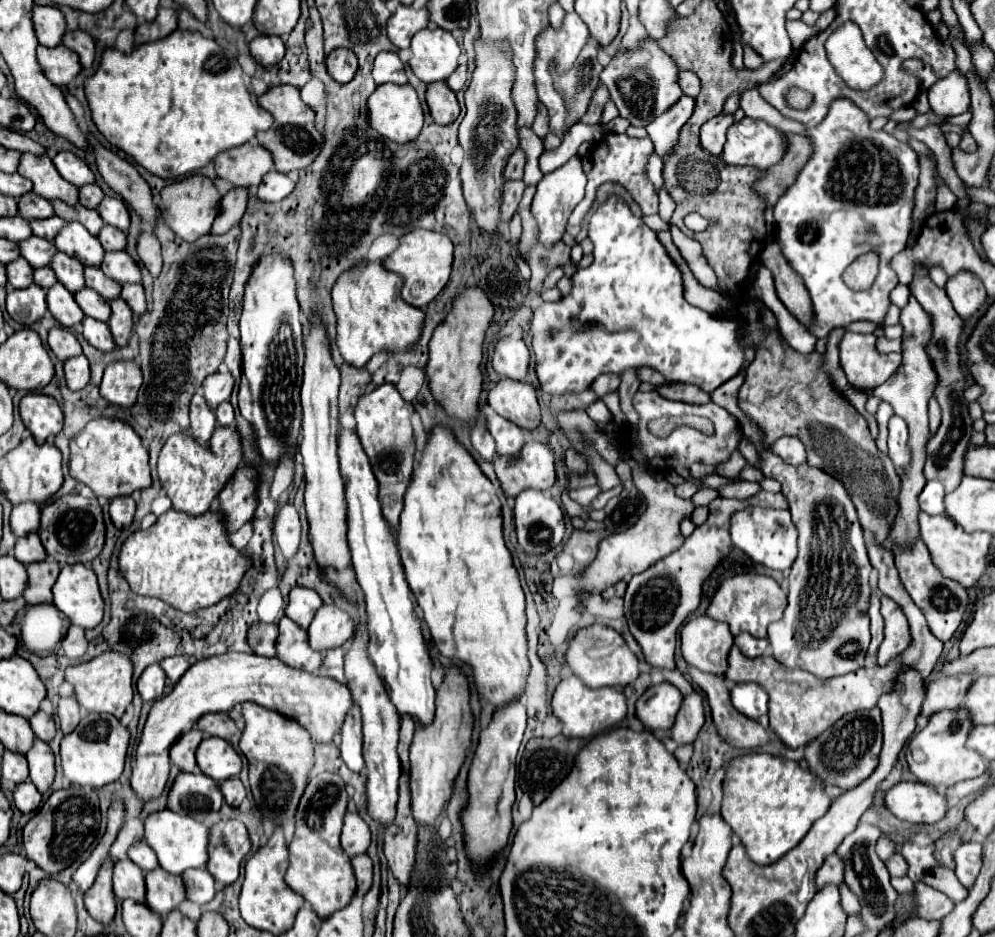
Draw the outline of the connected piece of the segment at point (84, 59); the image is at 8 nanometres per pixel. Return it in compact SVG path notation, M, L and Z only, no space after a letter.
M66 31L62 37L62 45L78 53L82 67L90 67L94 63L94 39L84 31Z

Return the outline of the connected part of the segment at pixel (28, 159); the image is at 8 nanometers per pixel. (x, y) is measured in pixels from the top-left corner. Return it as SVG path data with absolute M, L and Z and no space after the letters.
M24 153L20 159L18 173L34 183L34 191L40 197L44 197L48 201L62 199L68 205L78 203L78 187L74 187L72 183L68 183L60 177L60 173L56 171L56 167L48 155L38 157L32 153Z

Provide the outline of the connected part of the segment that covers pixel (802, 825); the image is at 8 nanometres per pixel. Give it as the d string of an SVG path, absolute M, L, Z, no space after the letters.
M750 753L750 755L740 755L734 757L724 773L722 779L722 819L730 825L734 835L740 837L740 841L746 847L748 857L758 863L758 865L770 865L778 861L782 855L786 855L790 849L794 849L802 837L808 833L812 823L820 819L828 807L830 799L824 793L824 785L820 779L816 779L814 773L810 773L804 765L784 759L784 757L774 757L768 753Z

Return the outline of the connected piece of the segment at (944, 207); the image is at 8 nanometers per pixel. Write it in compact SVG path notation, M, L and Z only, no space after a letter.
M940 185L938 189L938 197L936 197L936 211L948 211L952 209L952 205L956 205L956 195L946 187L946 185Z

